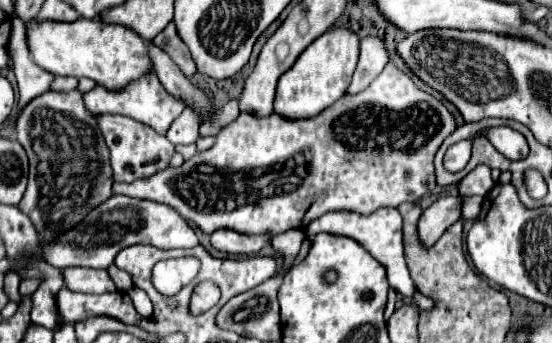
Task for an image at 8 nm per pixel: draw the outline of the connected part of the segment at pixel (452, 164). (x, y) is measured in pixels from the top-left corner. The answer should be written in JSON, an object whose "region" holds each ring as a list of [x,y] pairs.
{"region":[[[457,150],[457,152],[447,152],[445,154],[445,168],[449,170],[449,172],[459,172],[459,170],[463,170],[465,168],[465,164],[469,162],[469,154],[467,154],[467,150]]]}

